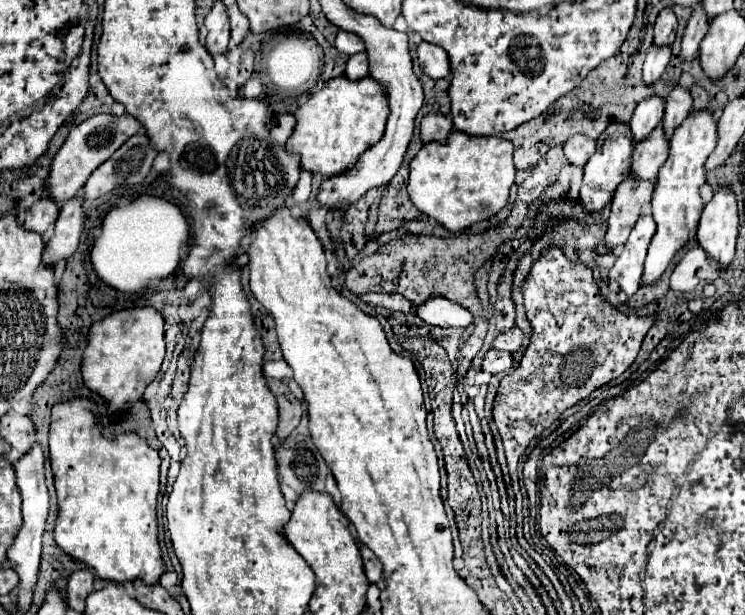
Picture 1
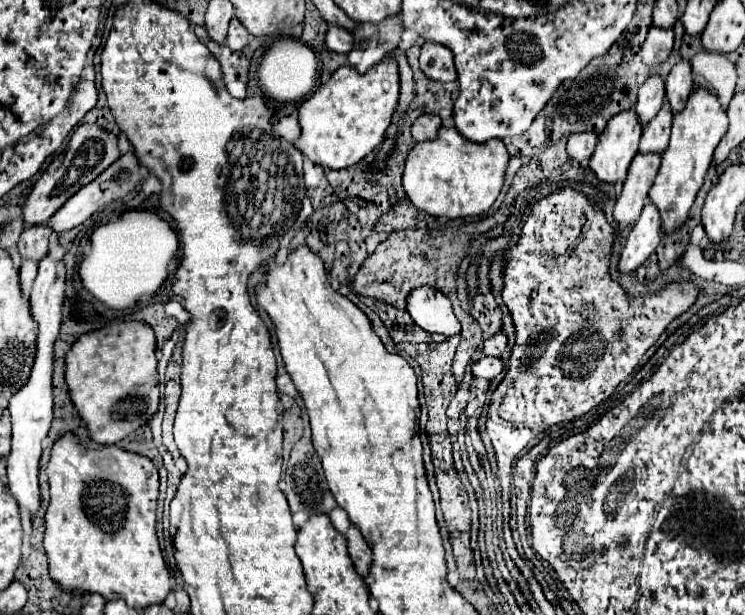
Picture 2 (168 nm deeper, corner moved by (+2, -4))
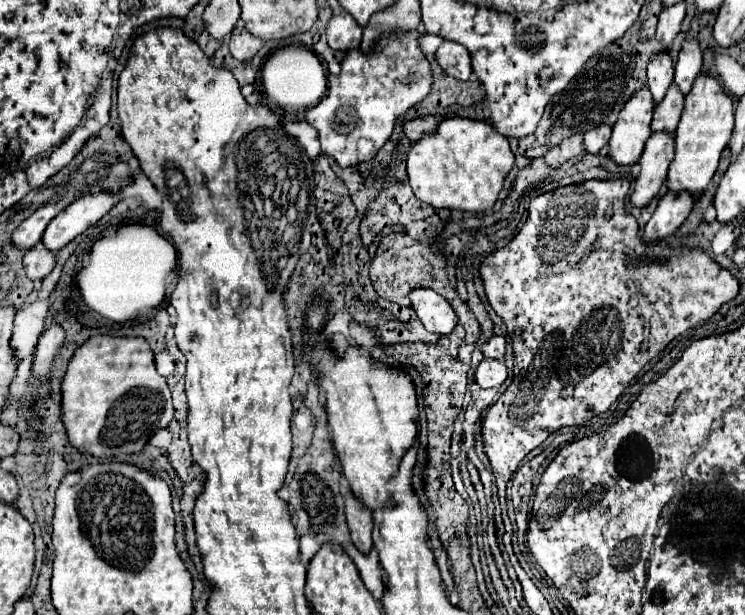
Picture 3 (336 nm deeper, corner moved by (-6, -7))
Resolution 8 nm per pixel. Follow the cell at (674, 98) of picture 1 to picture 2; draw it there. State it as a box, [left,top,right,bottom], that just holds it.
[665,61,693,113]

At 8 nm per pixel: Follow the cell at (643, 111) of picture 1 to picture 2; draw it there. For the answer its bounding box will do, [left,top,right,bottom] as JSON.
[635,75,665,125]

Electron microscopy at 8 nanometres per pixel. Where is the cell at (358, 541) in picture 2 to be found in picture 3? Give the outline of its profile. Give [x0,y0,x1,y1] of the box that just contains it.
[345,492,373,554]

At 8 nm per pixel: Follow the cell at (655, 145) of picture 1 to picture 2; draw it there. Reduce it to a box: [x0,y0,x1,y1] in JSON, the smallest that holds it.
[639,101,673,153]

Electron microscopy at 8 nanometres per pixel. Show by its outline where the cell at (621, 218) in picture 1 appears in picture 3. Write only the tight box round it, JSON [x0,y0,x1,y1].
[631,132,675,208]

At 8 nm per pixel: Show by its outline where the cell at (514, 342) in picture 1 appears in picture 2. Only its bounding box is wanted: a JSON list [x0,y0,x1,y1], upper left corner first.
[483,333,507,357]

